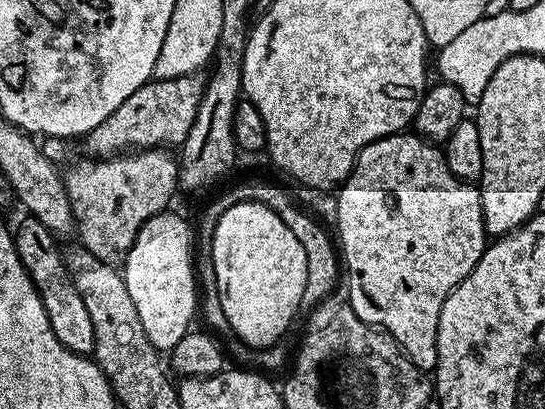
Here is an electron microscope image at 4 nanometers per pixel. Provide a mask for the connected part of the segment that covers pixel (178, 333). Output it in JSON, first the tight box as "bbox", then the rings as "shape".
{"bbox":[123,212,197,352],"shape":[[[162,212],[151,216],[143,228],[139,228],[136,240],[123,259],[123,273],[127,292],[131,292],[131,301],[139,311],[139,320],[143,324],[143,332],[147,332],[147,340],[159,352],[171,352],[185,334],[190,333],[193,313],[197,310],[197,282],[193,279],[193,254],[191,247],[195,238],[188,226],[177,214]]]}

